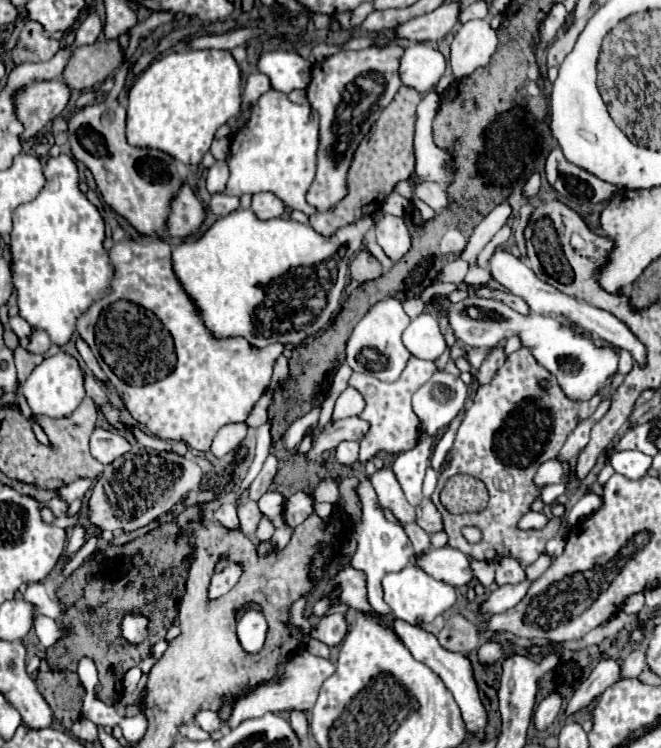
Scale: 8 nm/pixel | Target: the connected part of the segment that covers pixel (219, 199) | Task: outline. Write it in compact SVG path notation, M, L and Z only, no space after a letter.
M212 194L212 202L210 202L210 210L218 216L226 216L232 214L234 210L240 208L240 198L236 196L228 196L228 194Z

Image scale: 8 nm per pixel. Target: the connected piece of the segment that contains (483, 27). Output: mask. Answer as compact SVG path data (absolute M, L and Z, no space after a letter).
M470 20L466 22L452 40L450 46L450 66L454 78L464 78L476 68L488 64L498 44L496 30L488 20Z

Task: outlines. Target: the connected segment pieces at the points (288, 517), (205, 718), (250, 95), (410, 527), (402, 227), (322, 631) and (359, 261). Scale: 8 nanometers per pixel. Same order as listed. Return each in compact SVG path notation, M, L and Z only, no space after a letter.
M298 490L290 496L290 500L284 502L284 520L290 528L296 528L302 524L308 516L314 514L314 496L308 490Z
M200 710L194 720L196 720L196 724L198 724L202 730L206 730L206 732L212 732L212 730L222 728L222 722L220 722L218 714L212 712L212 710Z
M250 74L248 80L246 80L246 88L244 88L244 100L246 102L254 102L258 100L264 92L268 92L272 86L270 86L270 78L266 78L266 74Z
M406 524L404 530L406 530L408 538L412 540L416 554L420 554L420 552L424 552L424 550L430 548L430 536L418 524Z
M376 212L376 216L378 216L378 222L374 232L376 232L378 244L382 246L382 250L392 262L400 262L410 250L410 232L404 220L384 212Z
M334 612L334 614L328 614L324 616L312 630L312 638L324 642L326 646L338 646L344 636L346 636L346 616L340 614L340 612Z
M360 250L350 264L350 276L358 282L376 280L382 276L382 264L368 250Z

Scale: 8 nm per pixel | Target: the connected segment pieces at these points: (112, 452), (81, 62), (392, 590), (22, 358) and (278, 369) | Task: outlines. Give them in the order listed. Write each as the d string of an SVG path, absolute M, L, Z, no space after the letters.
M96 428L92 432L92 438L90 438L90 452L92 456L102 462L102 464L110 464L112 460L116 460L118 456L122 456L124 452L130 450L130 444L124 436L120 434L114 434L110 430L104 430L104 428Z
M102 40L74 50L64 78L72 90L92 90L102 84L124 62L124 50L118 40Z
M412 564L396 574L388 574L382 580L382 588L384 588L384 600L390 606L394 618L400 618L414 626L432 622L438 614L446 612L456 602L456 590L450 584L430 578L428 574L424 574L420 568L416 568Z
M16 348L14 356L16 356L16 368L18 368L18 380L20 382L24 382L30 376L30 372L44 360L42 354L32 354L24 348Z
M281 355L275 365L274 365L274 369L273 369L273 376L272 376L272 380L270 382L269 385L269 390L271 392L274 392L275 389L282 384L282 382L287 379L289 376L289 365L288 365L288 359L286 357L284 357L283 355Z

